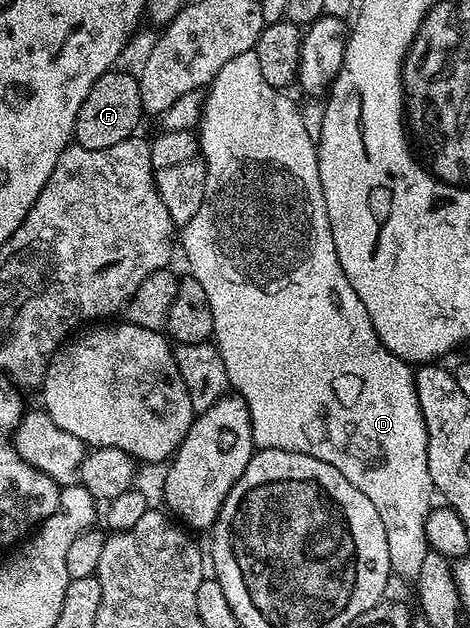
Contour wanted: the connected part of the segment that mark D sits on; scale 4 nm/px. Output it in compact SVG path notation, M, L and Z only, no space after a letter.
M254 51L245 55L237 55L237 59L229 59L221 71L211 81L203 99L203 115L199 118L197 136L199 153L203 165L207 169L207 186L205 199L201 203L201 211L193 215L188 225L182 226L181 245L187 252L187 265L190 276L205 287L205 295L209 299L209 307L213 311L214 344L225 363L227 384L249 407L253 439L256 450L284 449L294 453L313 455L313 459L321 459L321 463L329 463L329 467L337 467L373 507L379 509L381 523L385 523L385 535L389 539L389 563L391 572L396 578L414 579L421 571L421 563L429 551L426 539L427 514L433 509L431 497L435 493L435 485L429 475L429 455L427 454L427 432L425 419L421 415L421 407L415 390L415 375L412 366L402 361L393 351L389 351L381 343L377 331L373 327L373 319L369 319L369 311L365 311L365 303L357 299L357 291L353 291L353 283L341 271L341 259L337 259L337 247L333 247L333 231L329 227L329 215L325 207L325 195L321 187L319 174L319 151L316 138L307 130L299 109L287 98L282 89L274 89L265 83L265 75L261 75L261 66L257 63Z

